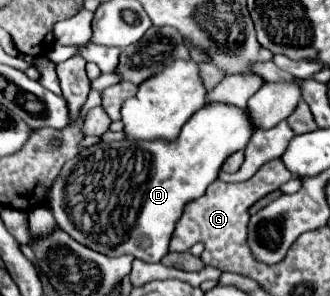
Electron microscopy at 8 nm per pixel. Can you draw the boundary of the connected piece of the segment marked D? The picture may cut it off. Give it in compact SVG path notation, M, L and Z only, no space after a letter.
M206 103L198 109L182 127L176 141L110 141L82 149L70 159L50 189L48 209L52 211L58 227L66 231L80 245L100 251L108 257L134 255L146 263L158 263L168 253L168 241L180 219L184 205L200 195L216 179L216 171L228 155L244 149L252 133L254 123L248 111L228 103Z

